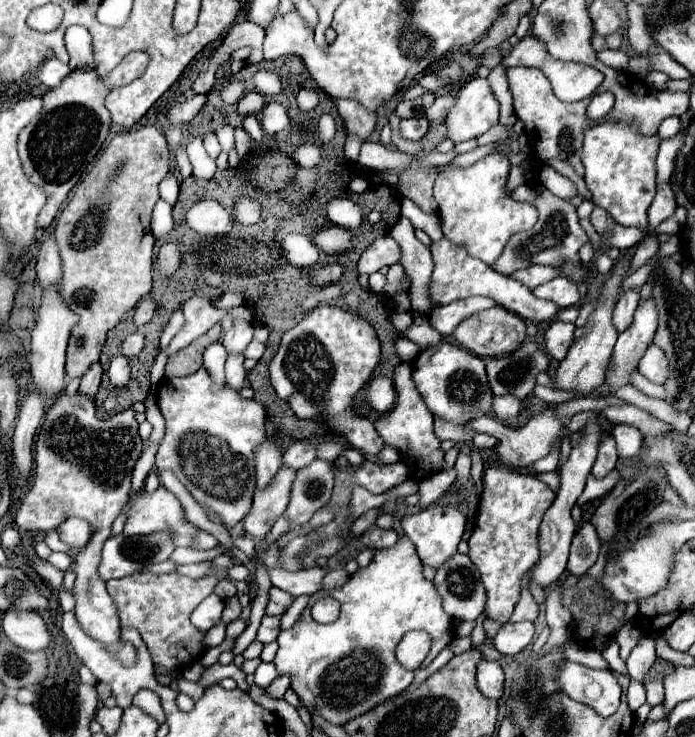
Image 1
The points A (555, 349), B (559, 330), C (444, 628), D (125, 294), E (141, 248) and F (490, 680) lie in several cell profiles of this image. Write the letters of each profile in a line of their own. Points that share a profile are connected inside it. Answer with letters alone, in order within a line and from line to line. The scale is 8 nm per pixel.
A B
C
D E
F

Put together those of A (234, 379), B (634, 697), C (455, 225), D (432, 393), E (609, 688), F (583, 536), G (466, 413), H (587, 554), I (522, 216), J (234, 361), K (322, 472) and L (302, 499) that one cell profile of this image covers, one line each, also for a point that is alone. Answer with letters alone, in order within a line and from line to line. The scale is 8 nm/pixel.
A J
B
C I
D G
E
F H
K L

